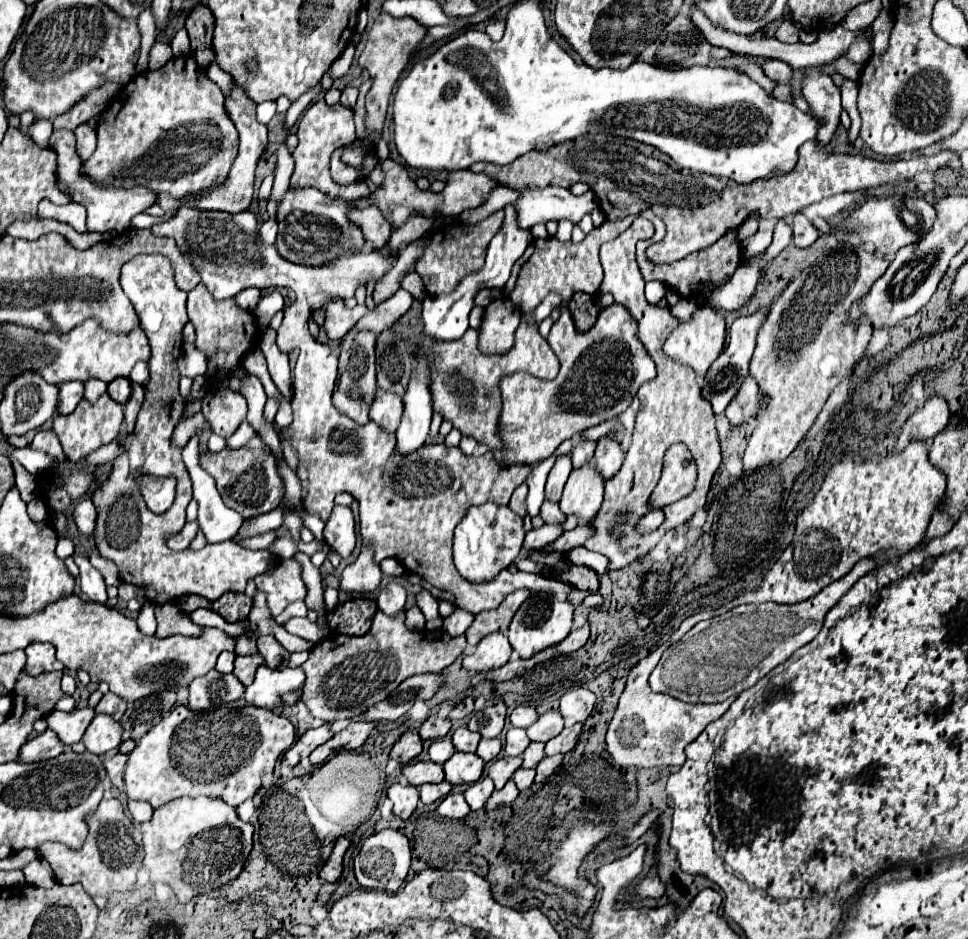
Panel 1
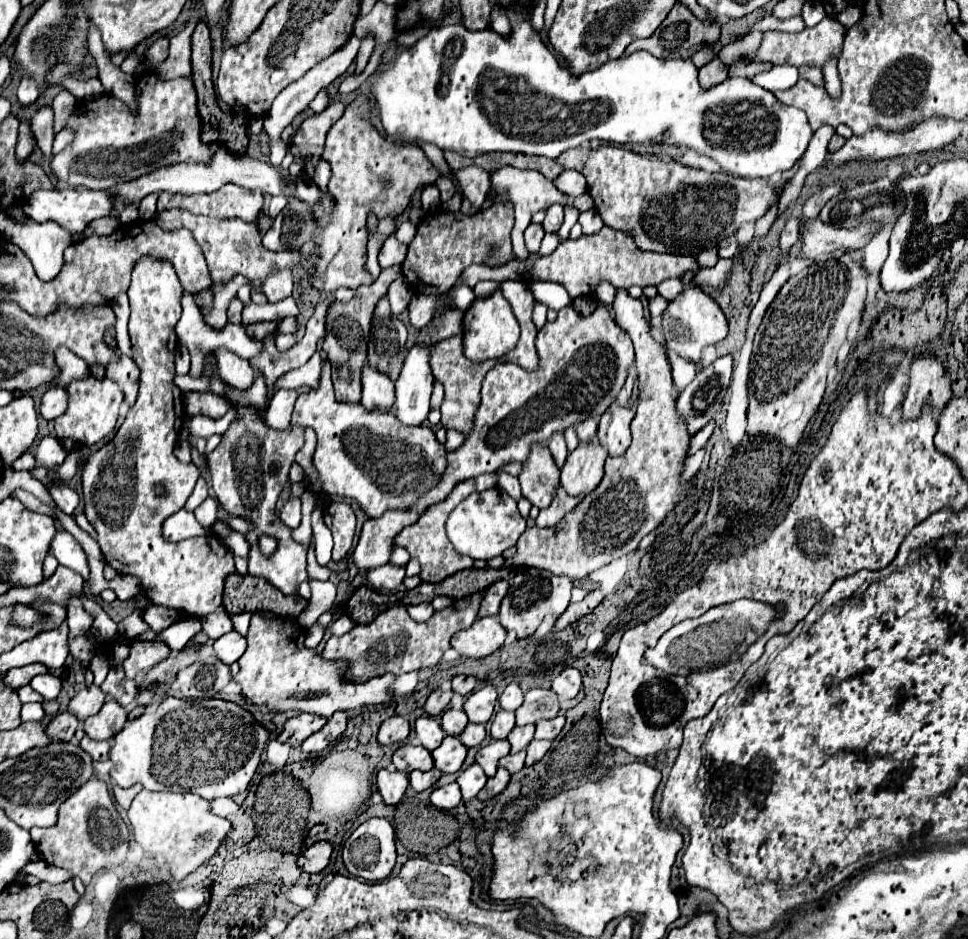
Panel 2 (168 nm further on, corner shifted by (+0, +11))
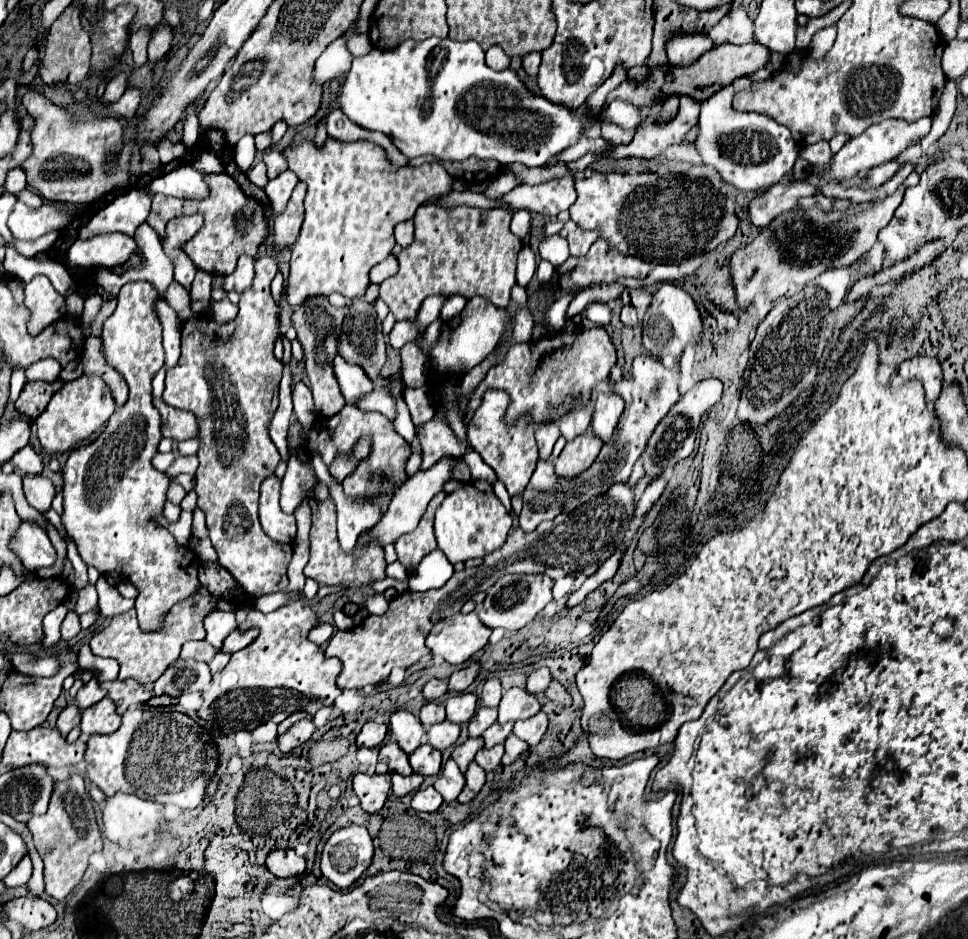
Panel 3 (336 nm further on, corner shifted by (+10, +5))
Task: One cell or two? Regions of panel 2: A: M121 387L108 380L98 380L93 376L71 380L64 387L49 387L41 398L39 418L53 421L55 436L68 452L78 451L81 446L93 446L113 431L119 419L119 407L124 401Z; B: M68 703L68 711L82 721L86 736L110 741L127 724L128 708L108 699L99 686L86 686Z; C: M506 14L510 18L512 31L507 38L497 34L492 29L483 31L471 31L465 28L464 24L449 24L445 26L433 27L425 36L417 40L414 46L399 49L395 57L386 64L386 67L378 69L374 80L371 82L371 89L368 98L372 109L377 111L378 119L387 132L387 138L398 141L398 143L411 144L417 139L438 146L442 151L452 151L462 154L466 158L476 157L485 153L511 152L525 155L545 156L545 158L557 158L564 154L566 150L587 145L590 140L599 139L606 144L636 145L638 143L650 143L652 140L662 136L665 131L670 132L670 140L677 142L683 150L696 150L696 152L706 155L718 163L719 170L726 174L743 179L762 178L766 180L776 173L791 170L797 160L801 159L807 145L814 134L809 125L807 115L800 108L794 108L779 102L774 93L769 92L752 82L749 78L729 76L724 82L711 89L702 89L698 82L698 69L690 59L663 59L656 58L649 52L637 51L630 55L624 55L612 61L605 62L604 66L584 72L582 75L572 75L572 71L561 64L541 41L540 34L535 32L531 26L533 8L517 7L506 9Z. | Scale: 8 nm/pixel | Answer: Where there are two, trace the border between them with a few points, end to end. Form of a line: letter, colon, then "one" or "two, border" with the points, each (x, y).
A: two, border (65, 386), (67, 395), (66, 409), (52, 420)
B: two, border (107, 698), (95, 713), (92, 713), (82, 721)
C: one

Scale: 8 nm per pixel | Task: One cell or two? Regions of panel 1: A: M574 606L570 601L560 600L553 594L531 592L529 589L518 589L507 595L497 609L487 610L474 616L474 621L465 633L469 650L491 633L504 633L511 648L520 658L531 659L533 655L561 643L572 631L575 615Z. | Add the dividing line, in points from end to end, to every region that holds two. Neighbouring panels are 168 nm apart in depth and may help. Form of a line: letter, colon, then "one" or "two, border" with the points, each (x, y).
A: two, border (533, 593), (513, 614), (506, 633)

